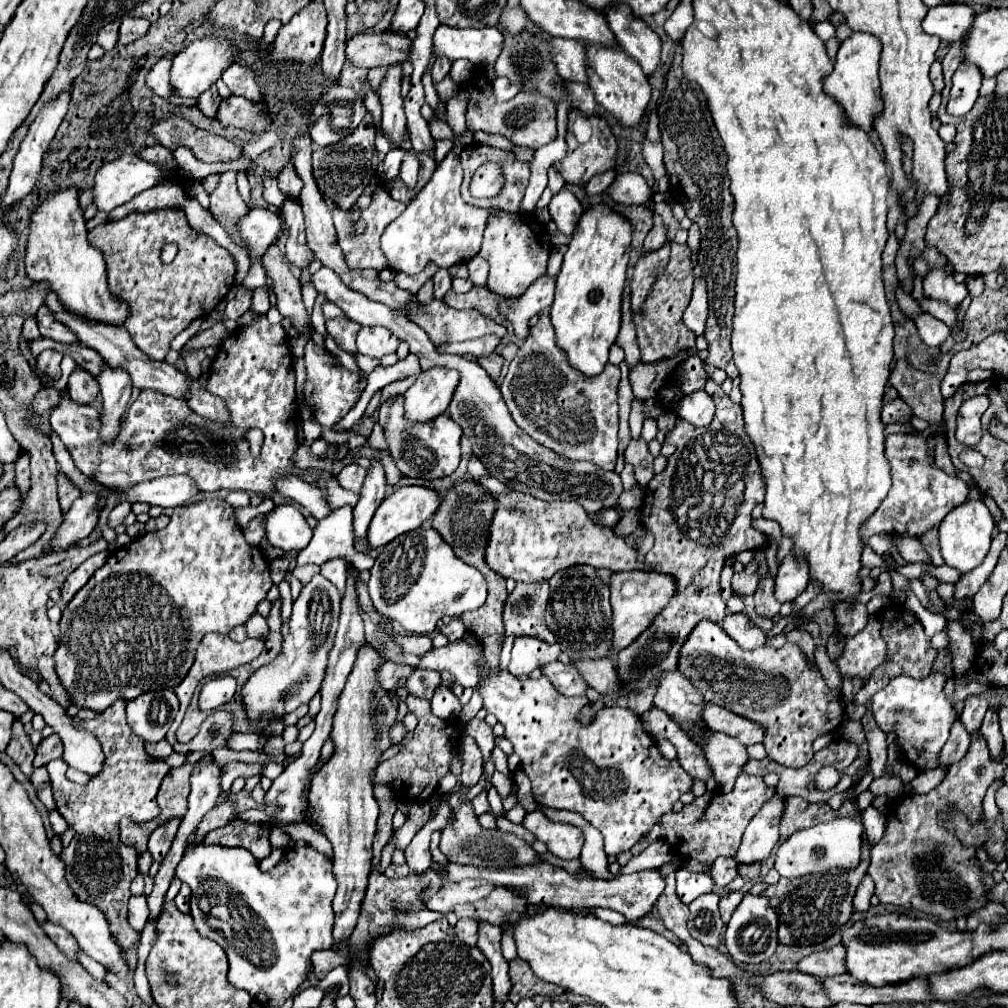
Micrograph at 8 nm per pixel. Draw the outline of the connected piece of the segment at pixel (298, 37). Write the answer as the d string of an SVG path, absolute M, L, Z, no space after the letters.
M310 1L276 35L272 59L290 59L302 65L314 65L326 39L326 9L322 2Z

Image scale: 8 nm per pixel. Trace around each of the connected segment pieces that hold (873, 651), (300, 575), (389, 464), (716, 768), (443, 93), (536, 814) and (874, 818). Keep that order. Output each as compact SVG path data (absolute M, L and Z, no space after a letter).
M870 617L870 623L852 639L846 641L844 655L836 661L842 677L862 677L868 679L870 673L884 663L886 647L880 637L880 623L876 617Z
M302 565L302 567L296 567L294 571L294 577L302 583L302 587L304 585L308 585L310 583L310 579L316 575L316 573L320 573L320 567L318 565Z
M380 451L380 459L382 459L384 469L386 469L386 479L388 479L388 485L396 485L396 483L402 479L400 469L396 467L396 463L390 459L390 455L388 455L386 451Z
M704 731L704 751L718 787L730 791L732 783L742 773L742 767L750 761L746 747L728 735Z
M446 75L440 83L434 83L434 87L436 87L438 97L440 97L440 99L444 99L444 101L448 101L448 99L458 91L458 85L452 81L452 77L450 77L450 75Z
M536 809L526 815L524 827L542 843L546 843L548 851L560 859L576 859L580 857L580 849L584 845L584 833L570 823L554 823L550 821L542 809Z
M872 805L862 813L862 823L870 846L877 844L883 836L887 821L887 819L883 817L884 813Z

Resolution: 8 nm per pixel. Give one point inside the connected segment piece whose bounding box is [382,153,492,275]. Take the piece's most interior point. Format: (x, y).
(437, 226)

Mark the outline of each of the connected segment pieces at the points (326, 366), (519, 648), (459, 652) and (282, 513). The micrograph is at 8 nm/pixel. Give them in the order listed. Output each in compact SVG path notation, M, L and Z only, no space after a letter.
M314 341L306 343L304 359L306 359L306 369L308 369L306 387L304 387L306 403L312 407L314 417L322 427L332 427L358 403L362 391L368 385L368 377L362 371L348 371L346 367L342 367L338 357L334 357L330 351L316 345Z
M516 637L512 647L512 659L510 659L510 673L514 677L526 677L534 669L542 667L544 663L556 661L560 655L560 647L548 645L546 641L538 637Z
M464 641L448 643L442 649L432 649L420 657L420 669L444 671L448 669L458 683L464 687L476 687L478 683L478 661L482 655L482 645L470 645Z
M278 505L264 515L264 527L270 545L284 551L302 551L312 539L312 527L292 505Z

